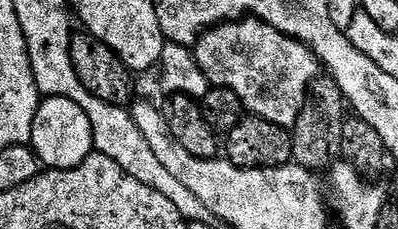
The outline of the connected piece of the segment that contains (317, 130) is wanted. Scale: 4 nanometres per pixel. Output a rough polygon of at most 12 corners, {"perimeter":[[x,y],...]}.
{"perimeter":[[334,76],[310,84],[291,161],[314,174],[341,153],[346,101]]}

